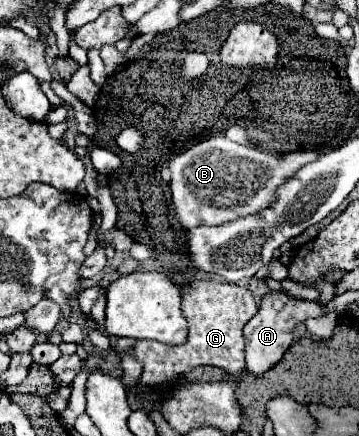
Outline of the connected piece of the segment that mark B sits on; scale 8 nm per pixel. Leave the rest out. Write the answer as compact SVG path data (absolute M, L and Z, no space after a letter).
M225 135L209 137L197 145L193 145L191 149L179 153L169 163L169 171L171 171L169 187L171 187L171 195L173 195L175 213L185 229L193 229L193 227L201 227L201 225L219 225L219 223L227 223L227 221L233 221L243 215L257 213L275 199L277 185L281 185L287 177L291 177L301 165L315 161L317 157L319 155L313 151L271 155L271 153L263 153L255 147L233 143Z

